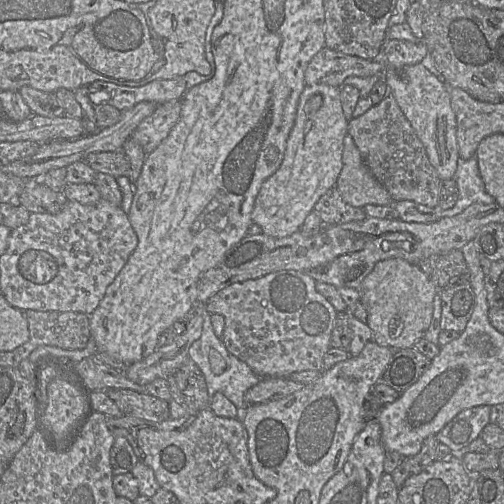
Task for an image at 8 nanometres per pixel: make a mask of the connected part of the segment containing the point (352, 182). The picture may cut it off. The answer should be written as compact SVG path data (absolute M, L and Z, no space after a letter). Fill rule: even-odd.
M344 137L342 170L336 182L342 199L349 205L391 205L394 201L387 189L373 176L352 137Z

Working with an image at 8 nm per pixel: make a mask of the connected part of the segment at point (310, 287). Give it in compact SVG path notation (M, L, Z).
M284 270L263 277L237 282L211 296L204 304L210 314L221 314L225 320L222 341L227 350L261 378L287 378L304 371L323 372L323 359L331 348L331 334L337 311L316 290L316 280L294 270Z

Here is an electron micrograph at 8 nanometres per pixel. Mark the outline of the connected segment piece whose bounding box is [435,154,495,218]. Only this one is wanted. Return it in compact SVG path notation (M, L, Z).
M476 154L467 160L459 157L453 179L459 189L458 199L450 209L442 210L439 207L435 207L439 218L460 214L473 203L495 203L495 199L485 189L484 182L480 176Z

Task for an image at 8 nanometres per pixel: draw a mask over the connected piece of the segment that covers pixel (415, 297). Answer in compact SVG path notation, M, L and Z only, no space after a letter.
M402 258L377 262L359 287L360 301L367 311L366 324L373 333L373 341L394 350L412 348L424 338L430 326L438 290L418 265Z

